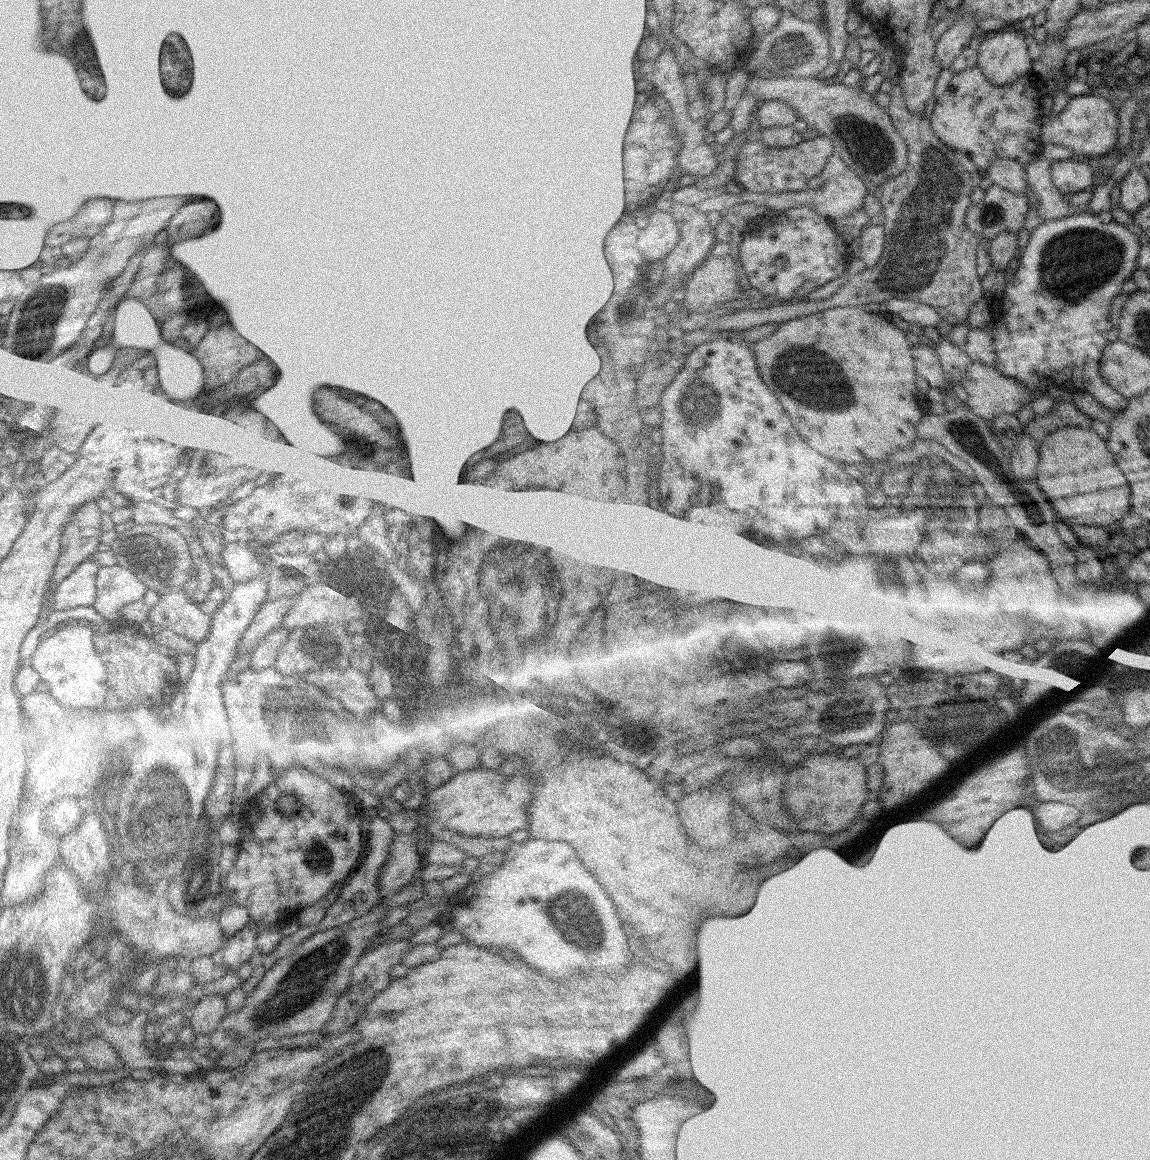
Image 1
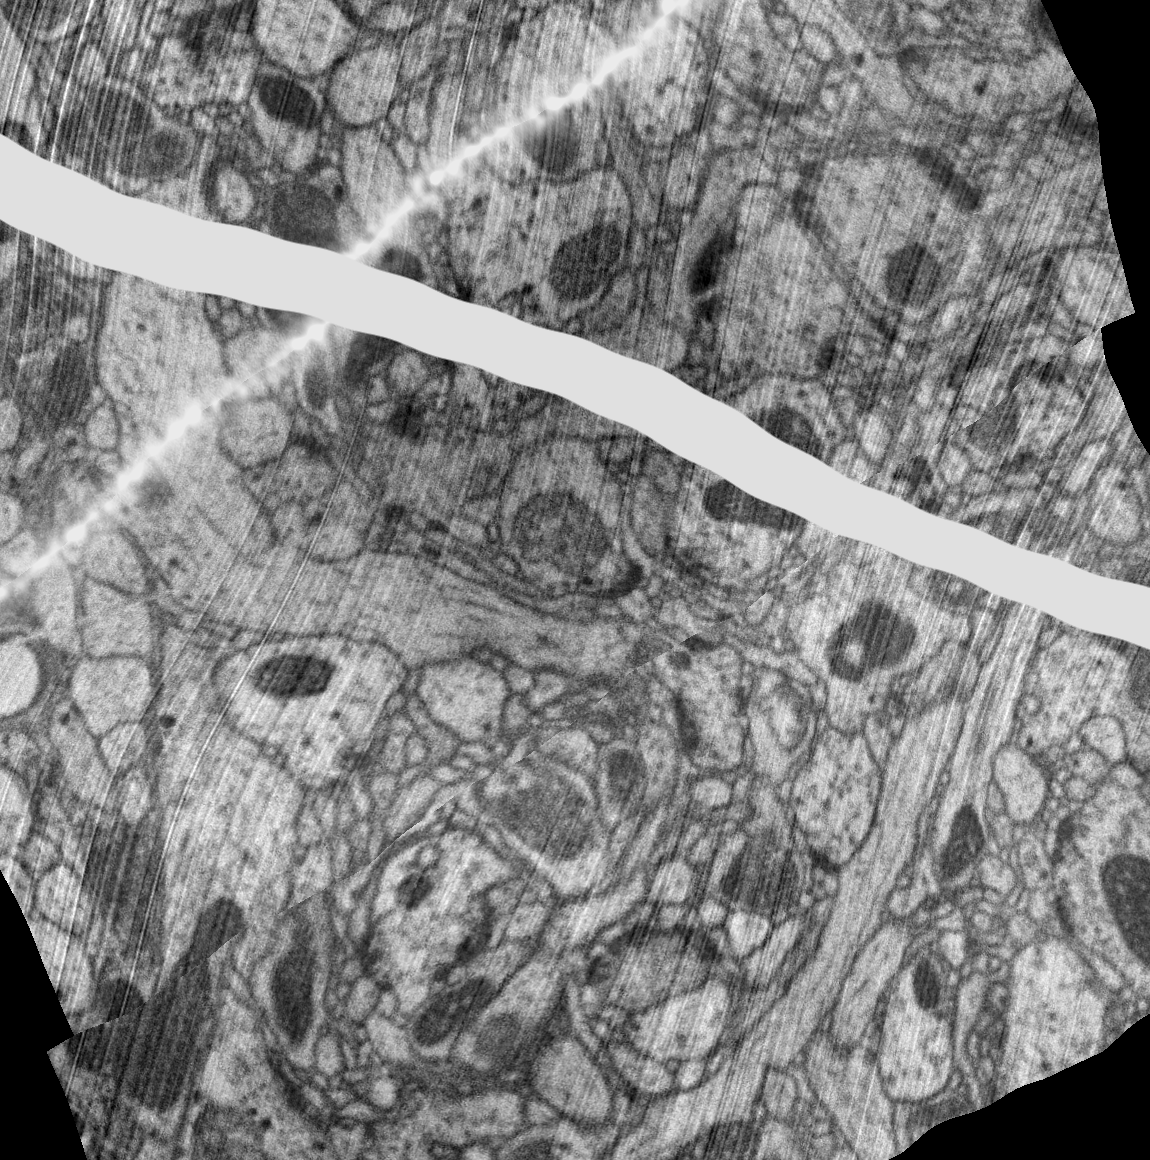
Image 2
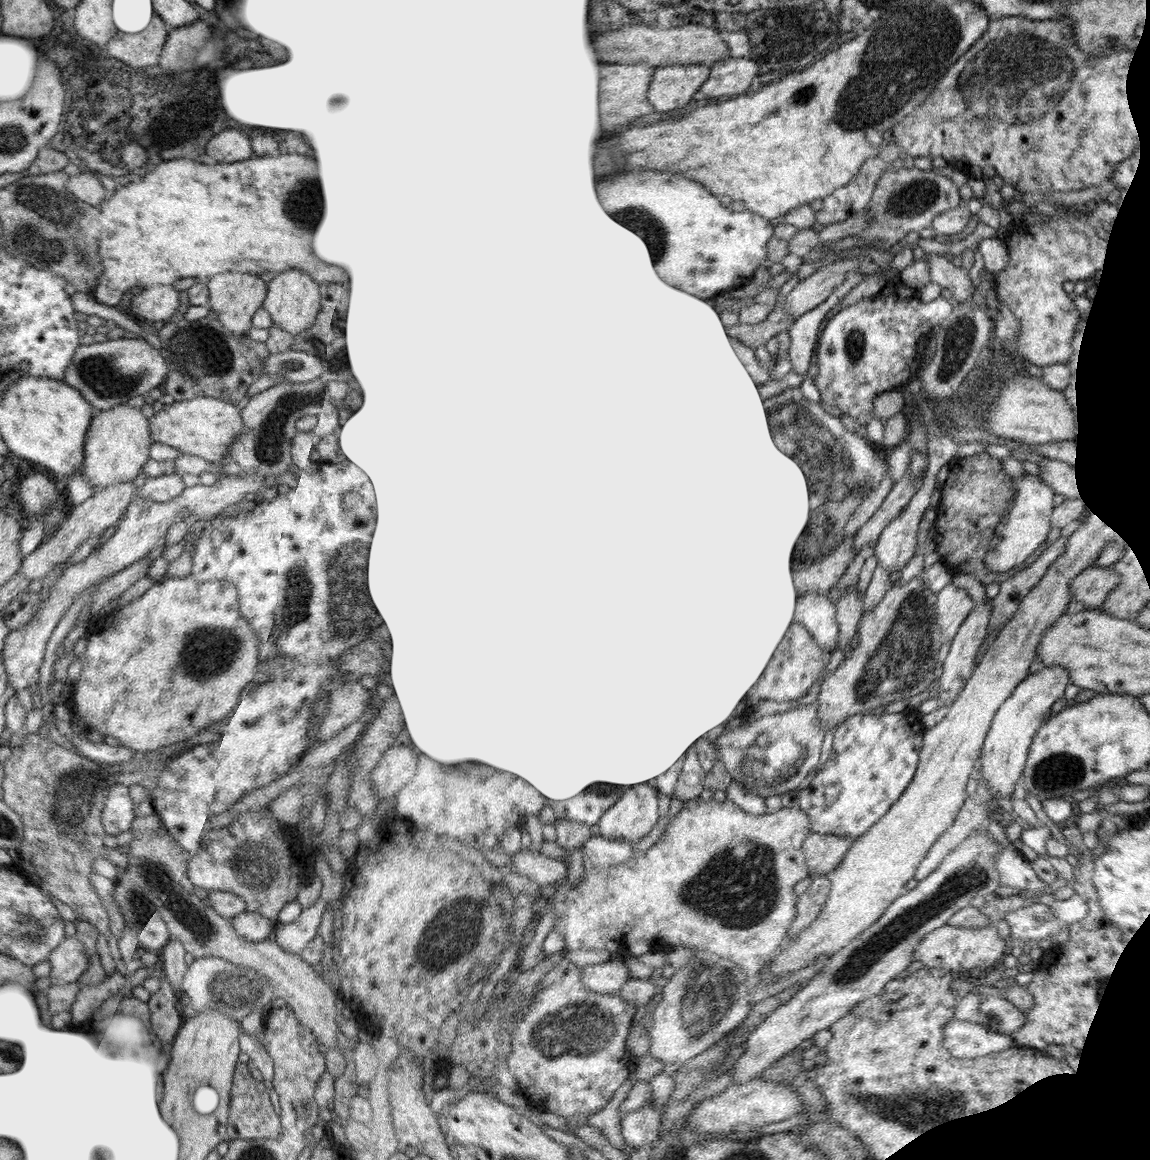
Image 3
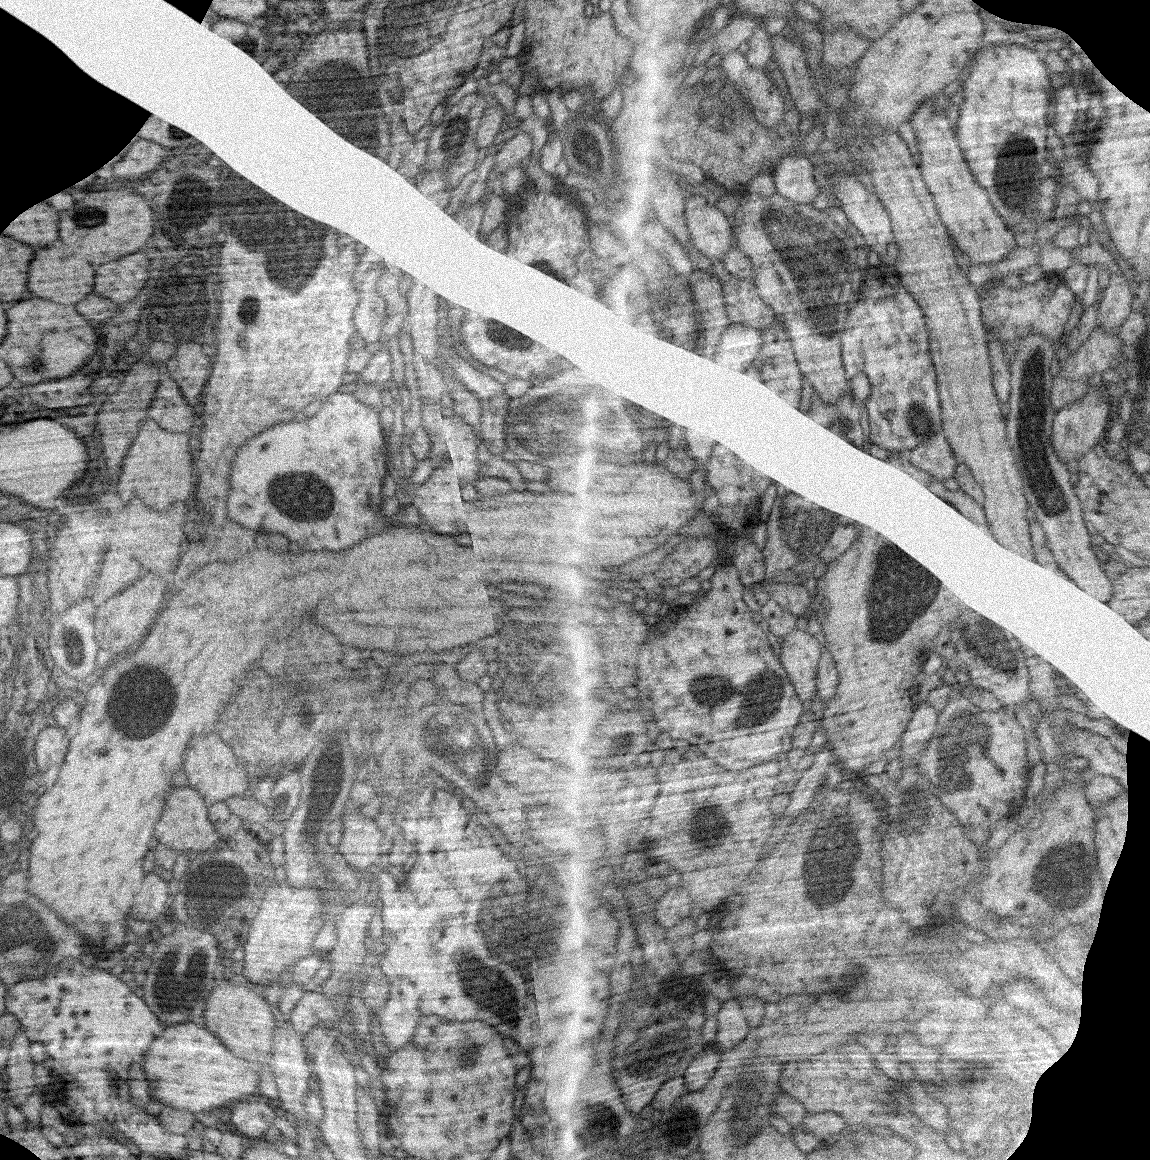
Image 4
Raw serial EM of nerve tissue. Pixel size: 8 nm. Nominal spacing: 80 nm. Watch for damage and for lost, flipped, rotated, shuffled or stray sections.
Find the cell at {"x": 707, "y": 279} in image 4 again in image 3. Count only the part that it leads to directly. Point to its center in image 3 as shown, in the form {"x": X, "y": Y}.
{"x": 825, "y": 575}

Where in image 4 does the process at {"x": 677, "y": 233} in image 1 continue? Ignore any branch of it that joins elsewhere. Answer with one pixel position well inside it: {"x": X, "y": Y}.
{"x": 673, "y": 909}

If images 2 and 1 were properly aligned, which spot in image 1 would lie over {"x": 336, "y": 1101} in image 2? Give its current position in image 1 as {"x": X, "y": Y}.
{"x": 170, "y": 1036}

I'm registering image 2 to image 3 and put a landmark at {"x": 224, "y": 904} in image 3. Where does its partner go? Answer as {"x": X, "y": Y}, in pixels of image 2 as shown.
{"x": 785, "y": 23}

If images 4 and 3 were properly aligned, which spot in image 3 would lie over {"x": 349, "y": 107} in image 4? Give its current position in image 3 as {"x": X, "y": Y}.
{"x": 937, "y": 49}

